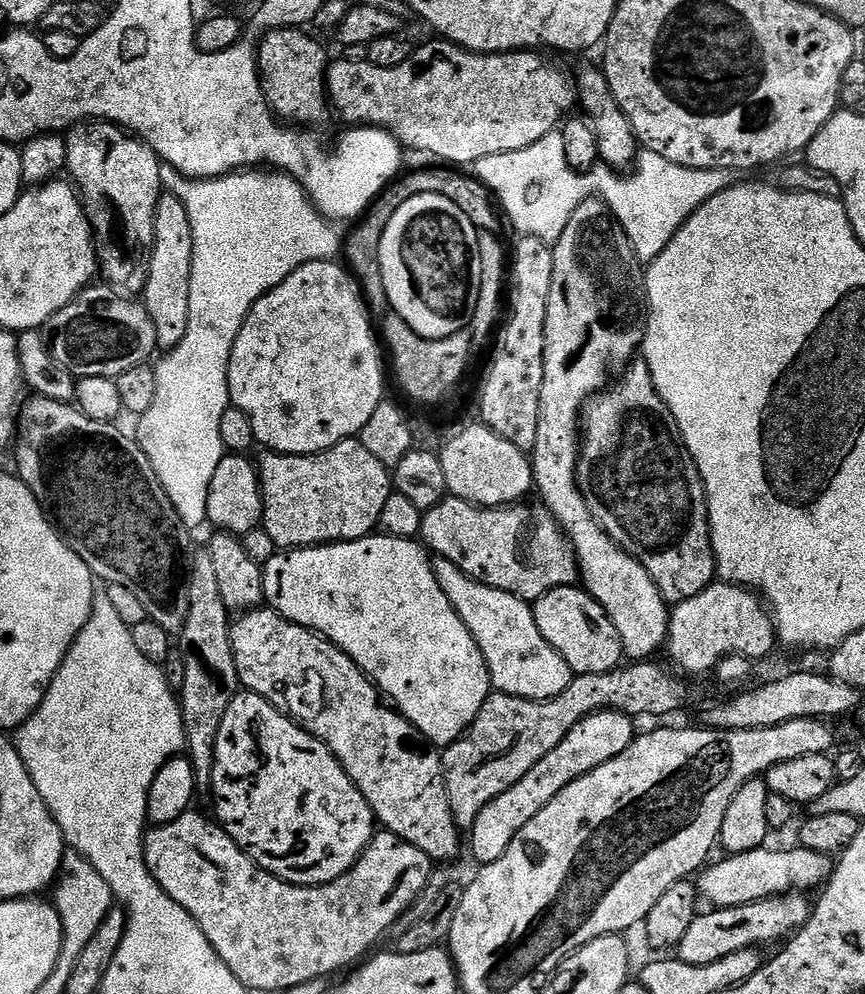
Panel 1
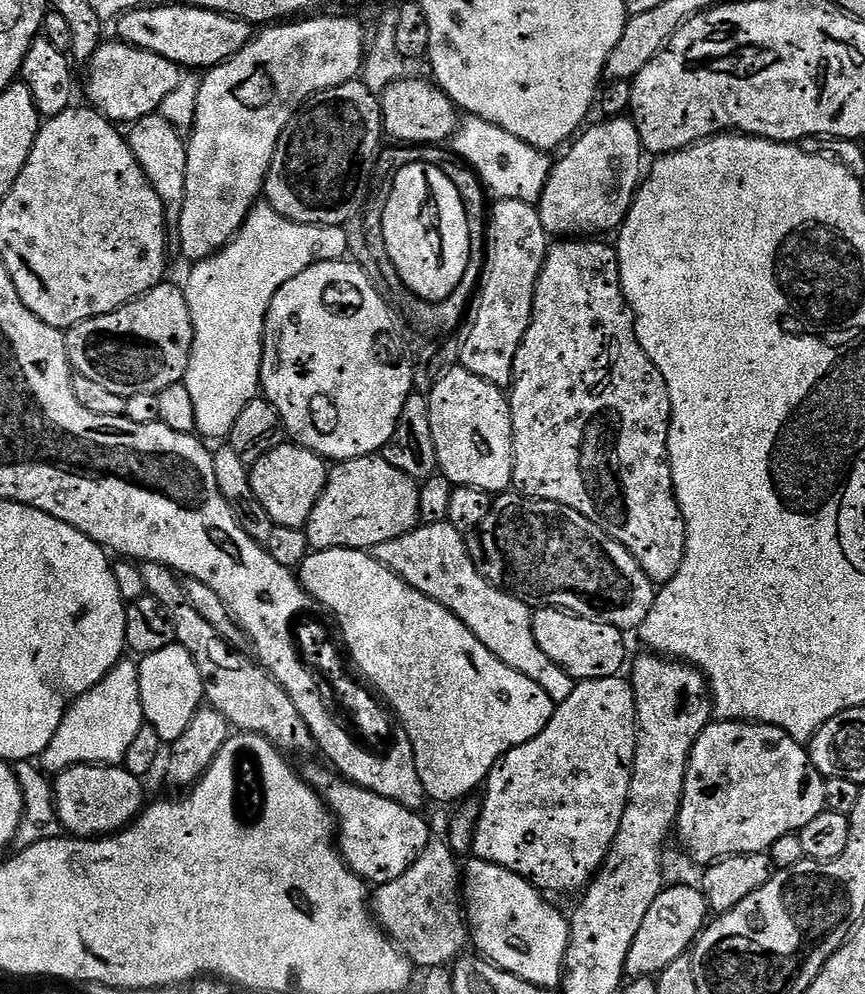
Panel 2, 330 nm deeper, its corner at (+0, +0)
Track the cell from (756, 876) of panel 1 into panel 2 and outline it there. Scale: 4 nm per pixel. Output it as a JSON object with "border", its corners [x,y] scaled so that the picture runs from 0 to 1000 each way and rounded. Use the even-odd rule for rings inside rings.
{"border":[[[782,889],[769,892],[766,897],[756,903],[756,911],[751,911],[742,933],[738,935],[738,944],[728,952],[728,960],[724,962],[723,979],[731,984],[757,983],[779,964],[792,961],[803,950],[809,939],[814,937],[821,926],[818,905],[808,892],[799,893],[795,889]]]}

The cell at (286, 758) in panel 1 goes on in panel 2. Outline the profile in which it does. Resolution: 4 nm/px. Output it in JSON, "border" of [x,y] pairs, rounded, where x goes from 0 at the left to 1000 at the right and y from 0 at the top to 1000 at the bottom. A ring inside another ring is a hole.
{"border":[[[361,769],[356,774],[349,777],[351,786],[356,788],[357,791],[364,795],[365,798],[369,798],[375,803],[376,809],[379,811],[379,816],[384,818],[388,831],[391,834],[391,852],[393,855],[393,860],[398,862],[398,866],[402,869],[402,874],[410,879],[410,881],[416,882],[417,885],[424,887],[430,891],[438,891],[445,889],[446,887],[455,887],[455,883],[465,883],[465,879],[469,879],[469,875],[474,875],[474,871],[486,860],[488,859],[488,855],[492,855],[492,851],[495,850],[497,844],[496,838],[496,826],[491,824],[490,821],[486,822],[487,818],[484,816],[471,813],[469,811],[465,811],[460,807],[451,807],[451,803],[442,803],[437,799],[432,799],[414,791],[413,789],[406,789],[405,786],[394,783],[383,772],[373,771],[375,773],[369,773],[368,770]]]}

